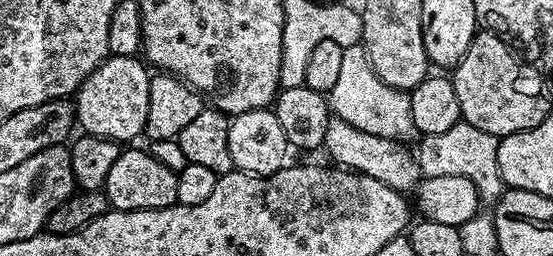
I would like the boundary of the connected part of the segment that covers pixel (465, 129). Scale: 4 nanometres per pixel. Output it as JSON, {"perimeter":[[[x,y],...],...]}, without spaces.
{"perimeter":[[[464,121],[451,125],[443,133],[431,133],[424,136],[416,144],[417,164],[421,167],[424,178],[431,177],[467,177],[475,185],[478,196],[482,200],[496,201],[503,194],[503,184],[497,160],[498,136],[483,133],[483,129],[475,129],[475,125]]]}

